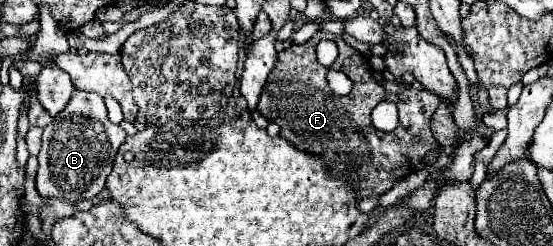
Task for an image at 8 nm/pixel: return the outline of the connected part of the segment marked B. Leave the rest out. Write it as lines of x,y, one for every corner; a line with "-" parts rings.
76,89
64,111
44,129
42,149
38,153
38,193
42,197
58,197
68,201
96,197
106,185
116,151
124,139
126,133
108,119
104,99
90,91

